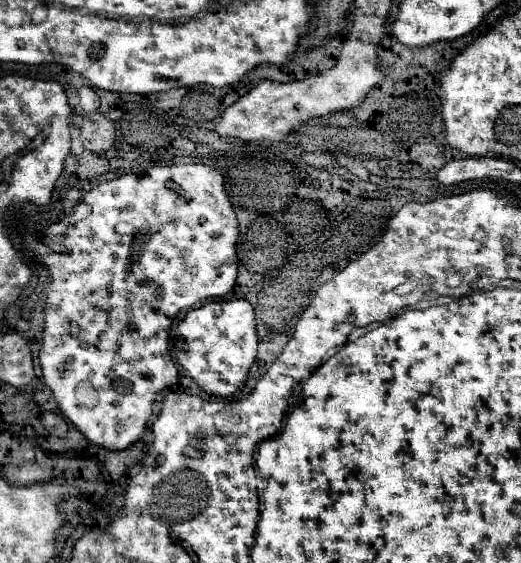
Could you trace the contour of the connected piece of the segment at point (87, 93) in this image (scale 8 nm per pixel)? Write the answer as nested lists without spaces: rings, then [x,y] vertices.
[[[80,87],[80,107],[84,113],[98,111],[100,97],[96,95],[96,91],[92,87]]]

